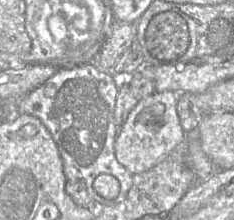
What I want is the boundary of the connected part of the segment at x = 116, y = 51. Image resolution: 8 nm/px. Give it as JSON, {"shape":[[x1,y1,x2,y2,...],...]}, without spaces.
{"shape":[[120,22,115,25,110,39,94,65,104,72,112,72,112,68,122,54,136,39,137,23]]}

